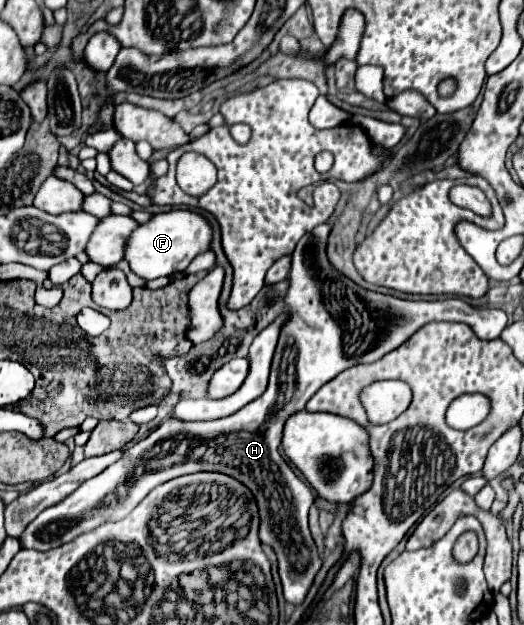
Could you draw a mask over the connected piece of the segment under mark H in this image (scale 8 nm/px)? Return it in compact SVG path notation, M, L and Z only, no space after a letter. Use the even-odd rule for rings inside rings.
M316 226L310 234L300 238L292 254L290 294L286 296L286 306L290 306L292 318L282 328L264 394L222 420L162 422L146 438L132 444L118 462L110 464L98 476L86 480L62 502L40 512L38 518L32 520L20 536L22 548L44 552L72 542L76 536L90 532L100 524L122 520L152 488L164 484L166 480L192 472L222 472L240 480L256 496L262 518L260 540L270 544L278 556L284 598L294 606L304 602L316 574L322 568L322 558L318 556L316 544L308 530L308 508L314 502L312 488L302 482L280 456L280 442L286 420L300 412L324 382L332 380L350 366L380 360L384 354L404 344L428 322L464 322L486 340L501 334L508 322L504 310L472 308L460 298L414 302L362 288L346 276L338 274L330 262L326 262L324 248L328 232L330 226ZM338 320L346 320L346 346ZM178 446L186 448L182 458L174 464L166 464L166 456L174 456ZM196 448L200 448L198 456L194 456Z

